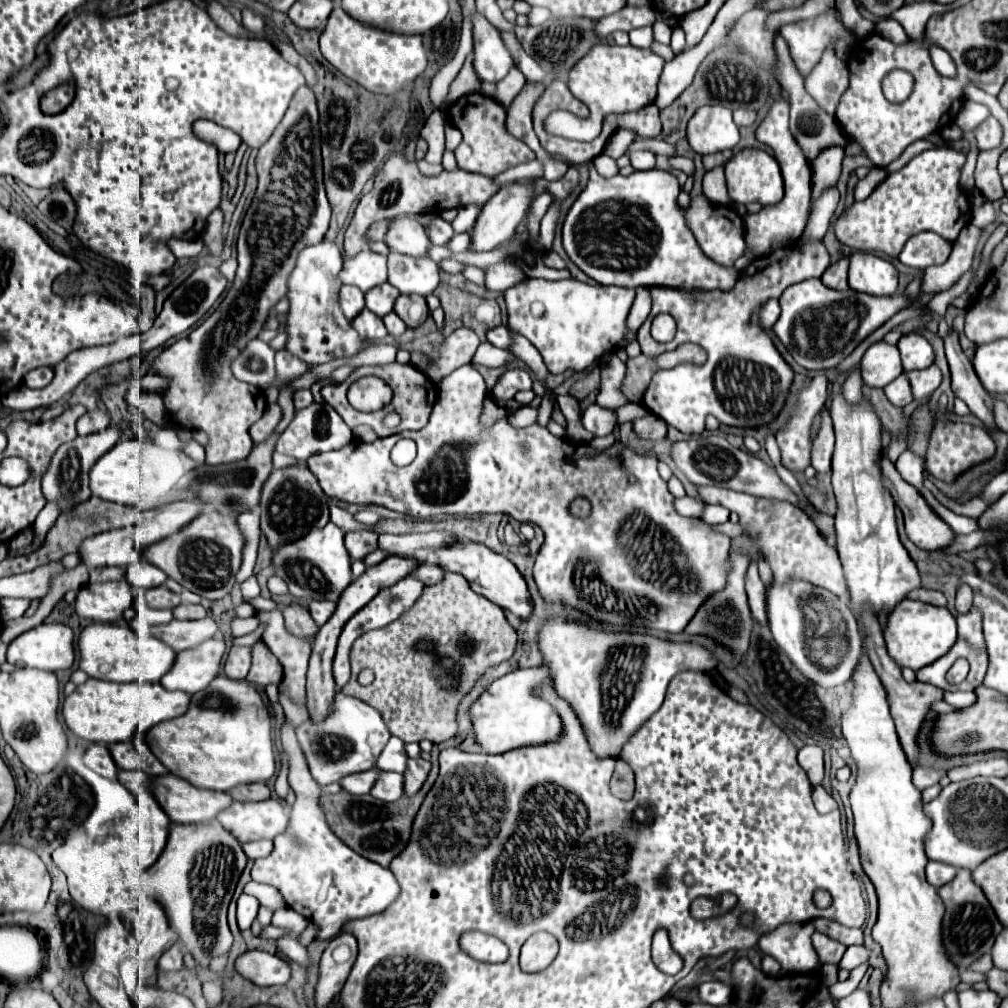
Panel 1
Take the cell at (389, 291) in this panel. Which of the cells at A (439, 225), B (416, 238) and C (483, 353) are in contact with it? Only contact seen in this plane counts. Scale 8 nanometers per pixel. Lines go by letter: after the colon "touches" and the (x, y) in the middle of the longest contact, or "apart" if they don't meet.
A: apart
B: apart
C: apart

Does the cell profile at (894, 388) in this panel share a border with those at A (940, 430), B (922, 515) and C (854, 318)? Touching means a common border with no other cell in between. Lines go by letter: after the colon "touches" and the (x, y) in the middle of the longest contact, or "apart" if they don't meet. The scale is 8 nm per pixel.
A: apart
B: apart
C: apart

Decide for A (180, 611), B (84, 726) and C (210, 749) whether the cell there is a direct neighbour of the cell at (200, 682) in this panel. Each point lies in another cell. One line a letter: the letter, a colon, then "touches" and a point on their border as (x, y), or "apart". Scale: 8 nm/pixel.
A: apart
B: touches (174, 689)
C: touches (206, 687)

